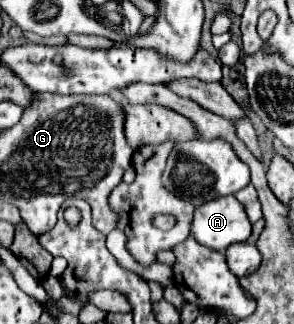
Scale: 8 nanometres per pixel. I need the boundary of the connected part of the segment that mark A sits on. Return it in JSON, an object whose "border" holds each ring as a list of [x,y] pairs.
{"border":[[[221,196],[201,204],[191,222],[191,234],[203,246],[225,252],[235,242],[245,242],[251,236],[251,222],[245,206],[235,196]]]}

